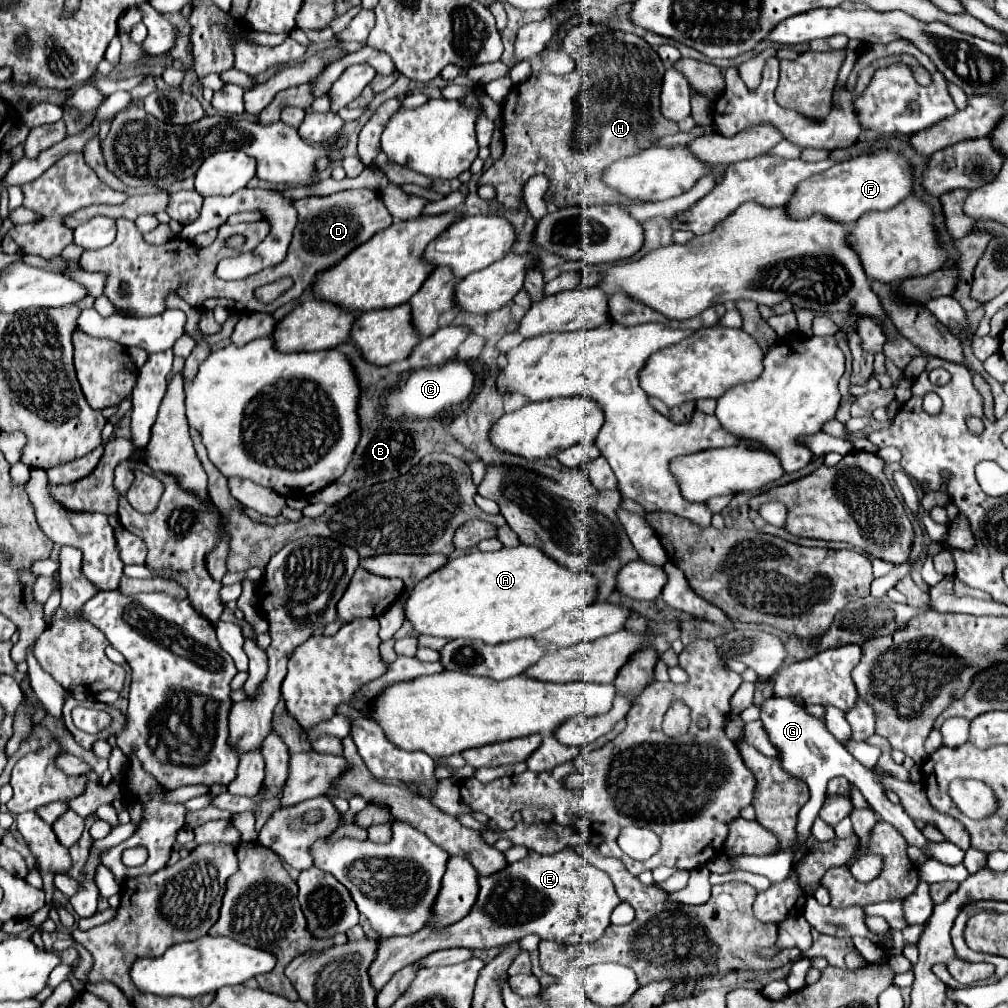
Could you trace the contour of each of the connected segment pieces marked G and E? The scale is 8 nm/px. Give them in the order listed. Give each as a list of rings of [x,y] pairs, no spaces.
[[[769,697],[763,701],[763,705],[759,707],[761,709],[761,721],[769,733],[769,739],[771,743],[779,749],[781,753],[781,765],[787,773],[795,775],[795,777],[801,777],[807,785],[809,785],[809,791],[811,791],[811,799],[805,803],[805,807],[799,811],[799,823],[797,823],[797,839],[799,841],[805,841],[809,835],[811,835],[811,825],[823,805],[823,799],[825,799],[825,789],[827,789],[827,781],[833,779],[833,777],[847,777],[861,793],[863,797],[869,801],[869,805],[875,809],[875,813],[879,813],[885,821],[893,823],[901,833],[903,837],[907,839],[909,845],[915,845],[919,849],[923,849],[927,855],[931,855],[931,859],[937,859],[941,863],[947,863],[947,865],[957,865],[963,861],[965,857],[965,851],[961,851],[957,845],[951,845],[949,841],[943,841],[943,843],[933,843],[929,839],[925,839],[921,835],[921,831],[915,827],[915,823],[911,821],[911,817],[907,817],[907,813],[903,811],[901,805],[893,805],[887,797],[885,797],[885,789],[883,789],[883,777],[891,775],[889,771],[877,771],[877,769],[867,769],[863,767],[831,733],[829,729],[825,727],[823,719],[815,719],[811,715],[807,715],[803,711],[801,705],[797,705],[793,699],[787,699],[787,697]]]
[[[563,849],[553,855],[539,855],[531,851],[523,861],[511,863],[507,869],[491,877],[479,877],[479,887],[479,897],[473,909],[461,921],[447,927],[425,927],[407,937],[391,937],[381,941],[379,955],[369,969],[375,989],[381,991],[381,987],[399,969],[439,949],[505,947],[529,933],[563,943],[595,941],[605,933],[609,915],[619,905],[611,877],[587,863],[573,849]]]

